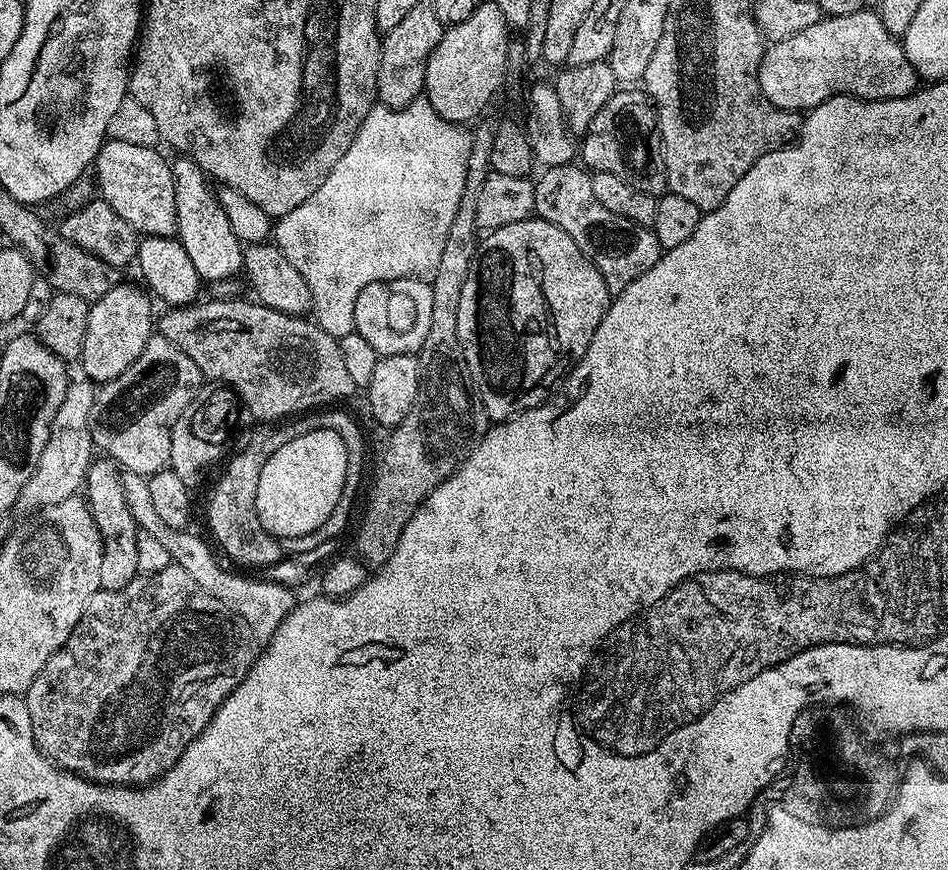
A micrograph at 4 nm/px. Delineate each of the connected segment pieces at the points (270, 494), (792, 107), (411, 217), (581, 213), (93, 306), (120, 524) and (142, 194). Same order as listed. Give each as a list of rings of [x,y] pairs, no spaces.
[[[319,428],[290,438],[286,446],[278,446],[268,455],[258,477],[256,513],[265,533],[283,541],[321,531],[323,523],[338,506],[338,500],[346,493],[344,483],[348,479],[348,451],[337,432]]]
[[[861,10],[854,14],[846,14],[845,16],[821,18],[817,24],[808,27],[807,30],[798,30],[798,34],[794,34],[790,38],[769,43],[765,47],[764,57],[758,70],[758,82],[762,86],[762,94],[766,94],[766,98],[771,104],[784,108],[788,112],[798,113],[817,108],[817,106],[822,102],[826,102],[832,96],[857,96],[860,100],[893,100],[894,98],[908,96],[911,92],[915,92],[918,87],[916,71],[914,70],[914,66],[910,66],[910,58],[906,58],[903,43],[897,37],[892,36],[886,30],[886,26],[882,26],[879,15],[875,11],[867,12],[867,10]]]
[[[424,98],[416,100],[413,104],[407,104],[404,108],[388,108],[384,104],[377,103],[366,114],[360,131],[353,136],[346,154],[338,158],[326,182],[322,182],[322,186],[318,186],[318,190],[314,190],[314,194],[310,194],[310,198],[302,202],[302,206],[290,210],[290,214],[279,217],[275,221],[274,243],[282,250],[282,254],[286,254],[290,263],[299,267],[306,278],[312,291],[311,311],[316,312],[314,322],[322,330],[326,330],[326,334],[339,338],[353,332],[356,327],[354,302],[358,302],[362,290],[366,290],[374,282],[428,278],[435,272],[439,260],[442,259],[442,245],[446,243],[446,230],[450,230],[450,222],[454,222],[454,213],[458,211],[458,202],[462,202],[462,194],[466,186],[466,170],[472,149],[472,138],[467,131],[464,133],[463,130],[465,129],[459,123],[443,120]]]
[[[579,163],[544,168],[541,173],[540,180],[535,181],[535,215],[558,226],[558,230],[566,230],[566,234],[574,238],[574,246],[578,246],[578,250],[582,250],[586,259],[600,271],[609,293],[626,290],[634,278],[642,278],[642,274],[660,260],[662,249],[656,233],[651,228],[630,222],[630,218],[610,214],[610,210],[594,198],[592,177]]]
[[[121,282],[114,286],[114,290],[102,294],[102,298],[91,301],[86,322],[86,338],[78,367],[96,386],[108,384],[118,378],[118,374],[122,374],[122,370],[129,368],[138,358],[138,354],[146,350],[146,342],[154,334],[154,300],[143,287],[140,288]]]
[[[107,458],[93,459],[88,468],[86,481],[86,503],[92,512],[94,522],[100,527],[102,546],[102,578],[100,587],[103,590],[122,590],[138,575],[138,527],[129,506],[126,494],[123,493],[121,473],[115,460]]]
[[[105,139],[104,145],[100,147],[100,153],[96,155],[96,162],[94,165],[94,173],[96,172],[96,180],[94,179],[95,187],[98,189],[99,199],[105,200],[114,210],[114,214],[118,214],[118,218],[126,221],[132,229],[135,230],[141,237],[146,236],[176,236],[176,207],[174,206],[174,186],[176,179],[172,173],[171,163],[155,147],[147,148],[146,146],[133,146],[130,142],[118,142],[117,140]]]

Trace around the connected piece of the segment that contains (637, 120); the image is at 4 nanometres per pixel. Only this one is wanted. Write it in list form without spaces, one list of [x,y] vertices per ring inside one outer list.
[[[618,90],[606,106],[594,114],[588,131],[582,136],[583,163],[592,172],[618,174],[622,182],[654,197],[665,195],[668,179],[664,173],[664,155],[660,149],[660,127],[656,121],[656,107],[643,90]]]

